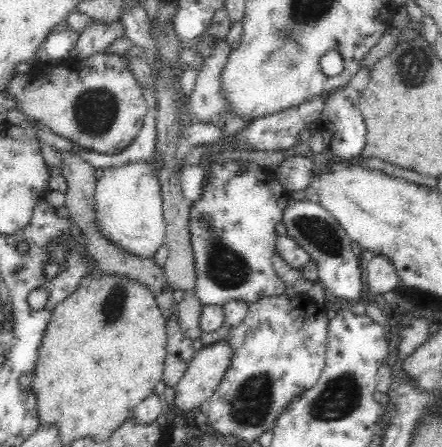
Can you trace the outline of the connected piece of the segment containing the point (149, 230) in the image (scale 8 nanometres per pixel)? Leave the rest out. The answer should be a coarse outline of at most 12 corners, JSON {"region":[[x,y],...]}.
{"region":[[153,159],[97,169],[98,231],[153,259],[165,242]]}

